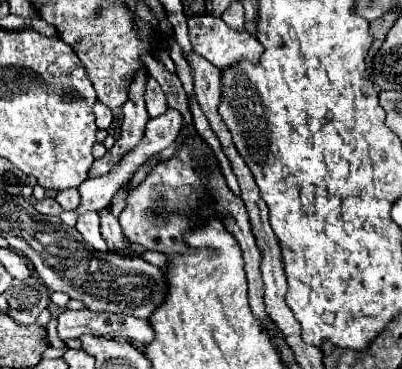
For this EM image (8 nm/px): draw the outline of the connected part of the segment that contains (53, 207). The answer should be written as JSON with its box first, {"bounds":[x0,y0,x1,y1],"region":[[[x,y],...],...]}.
{"bounds":[35,198,63,216],"region":[[[45,198],[45,200],[35,202],[35,210],[41,214],[47,214],[47,216],[59,216],[63,212],[63,208],[59,206],[59,202],[55,198]]]}

